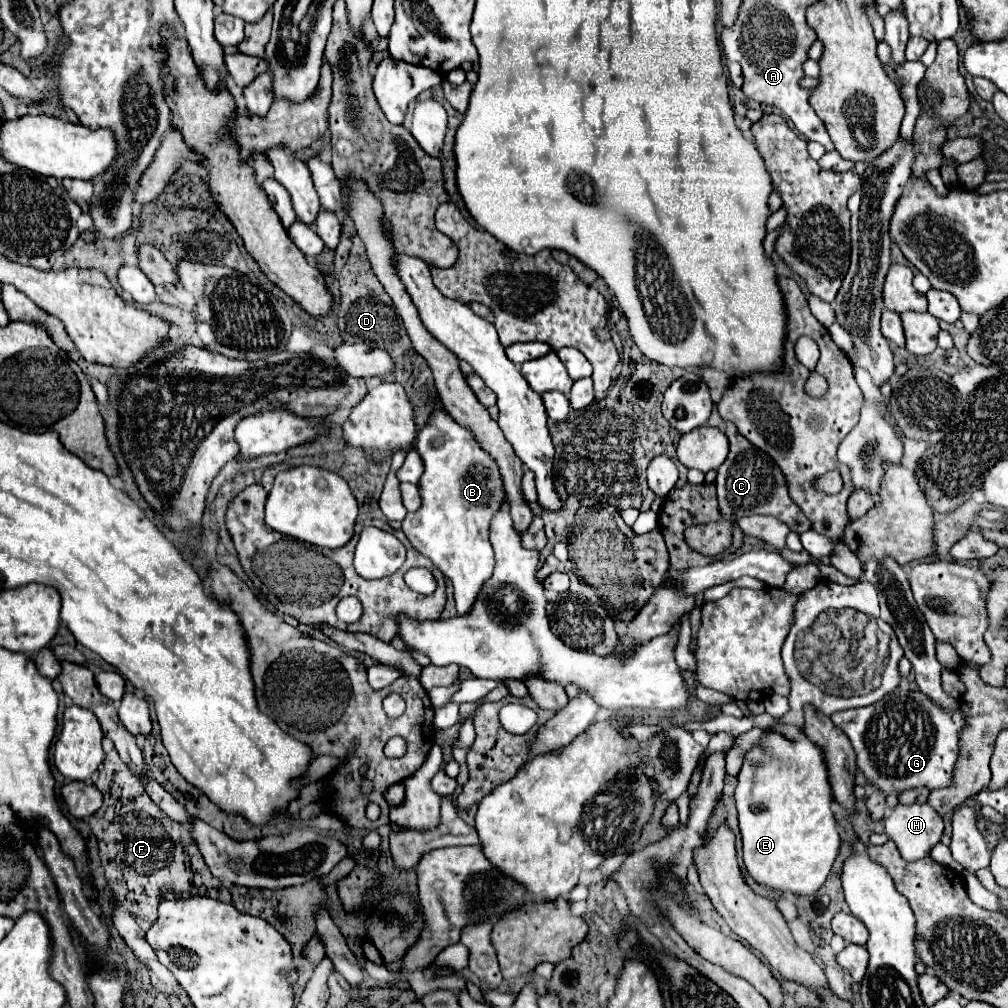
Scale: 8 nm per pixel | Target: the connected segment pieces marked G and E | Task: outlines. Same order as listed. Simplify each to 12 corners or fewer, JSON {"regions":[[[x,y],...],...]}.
{"regions":[[[896,689],[838,711],[868,785],[954,783],[960,705]],[[768,729],[736,783],[748,875],[814,895],[840,849],[820,747]]]}

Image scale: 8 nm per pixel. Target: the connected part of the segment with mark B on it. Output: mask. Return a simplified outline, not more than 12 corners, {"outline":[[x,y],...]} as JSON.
{"outline":[[446,411],[418,435],[410,545],[468,613],[492,575],[504,485]]}

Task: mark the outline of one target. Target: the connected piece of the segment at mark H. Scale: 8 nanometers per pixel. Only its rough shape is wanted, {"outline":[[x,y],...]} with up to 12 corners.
{"outline":[[926,803],[896,805],[886,835],[904,861],[928,857],[944,831]]}

